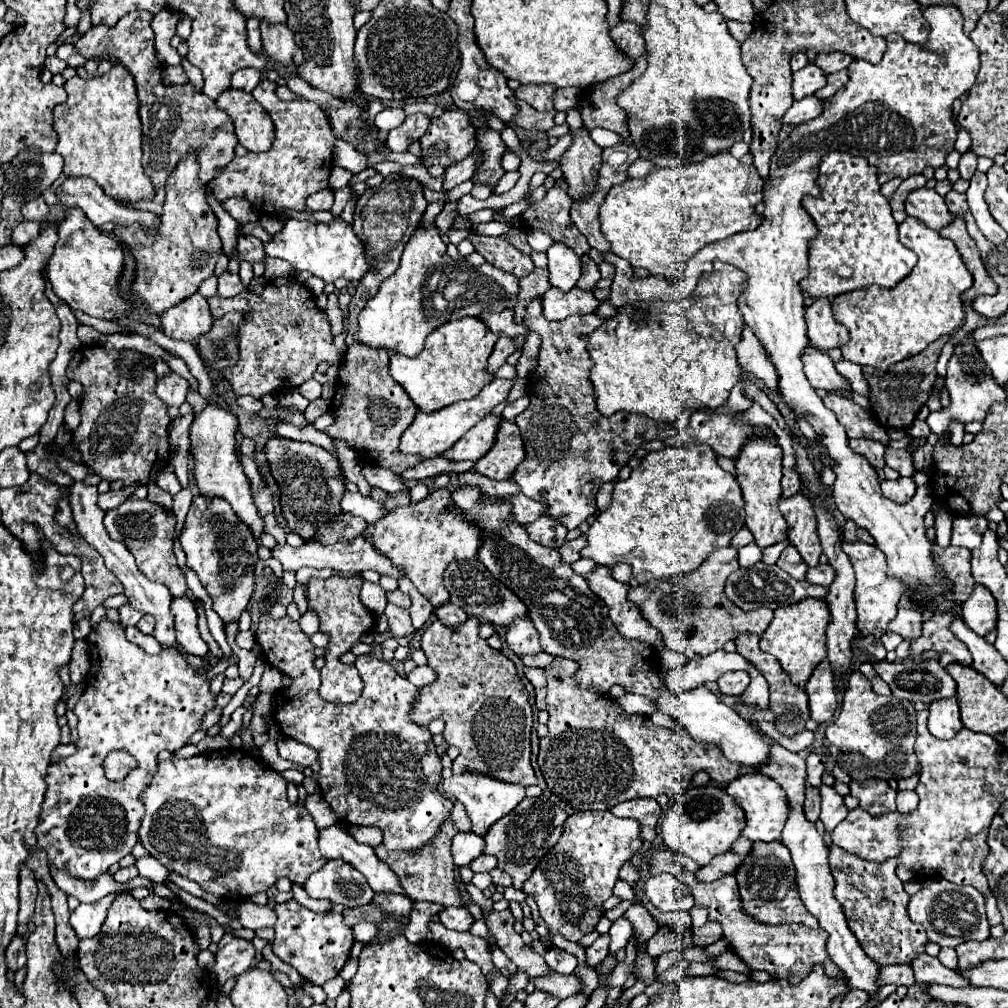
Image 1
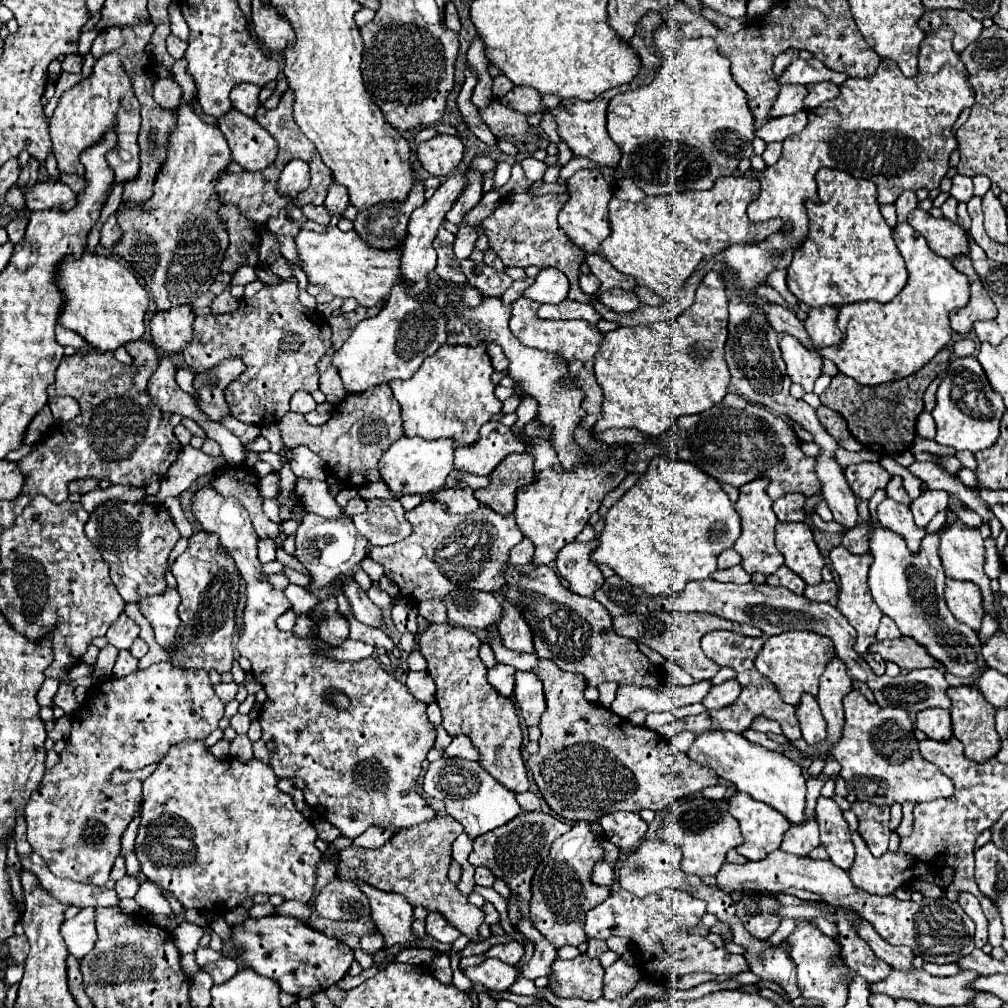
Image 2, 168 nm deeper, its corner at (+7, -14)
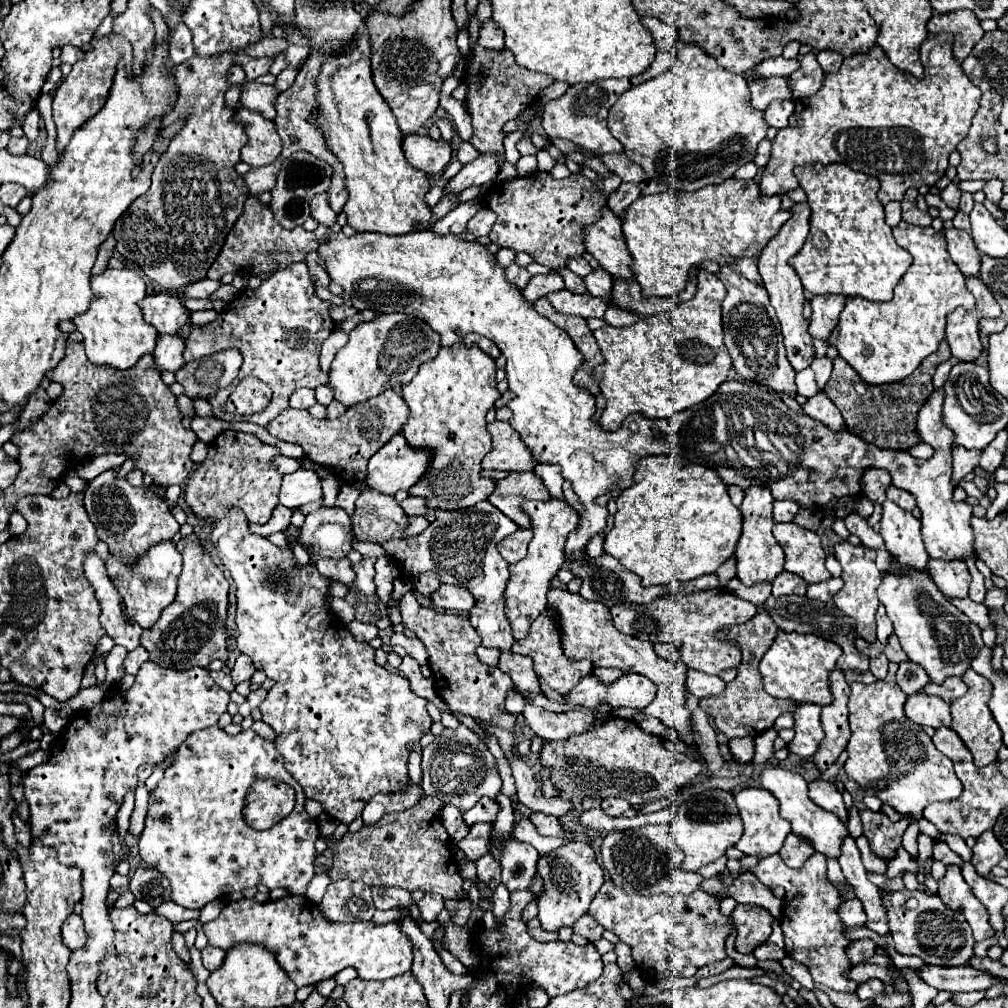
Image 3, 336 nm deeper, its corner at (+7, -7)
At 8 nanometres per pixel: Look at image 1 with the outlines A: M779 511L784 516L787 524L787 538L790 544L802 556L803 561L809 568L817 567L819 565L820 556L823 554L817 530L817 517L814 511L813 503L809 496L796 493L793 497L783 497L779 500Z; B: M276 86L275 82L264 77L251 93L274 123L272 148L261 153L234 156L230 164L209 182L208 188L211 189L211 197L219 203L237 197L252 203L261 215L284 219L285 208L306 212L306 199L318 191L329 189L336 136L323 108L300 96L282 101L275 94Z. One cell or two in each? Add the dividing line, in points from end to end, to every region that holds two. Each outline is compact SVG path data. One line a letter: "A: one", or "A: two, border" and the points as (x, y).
A: one
B: one

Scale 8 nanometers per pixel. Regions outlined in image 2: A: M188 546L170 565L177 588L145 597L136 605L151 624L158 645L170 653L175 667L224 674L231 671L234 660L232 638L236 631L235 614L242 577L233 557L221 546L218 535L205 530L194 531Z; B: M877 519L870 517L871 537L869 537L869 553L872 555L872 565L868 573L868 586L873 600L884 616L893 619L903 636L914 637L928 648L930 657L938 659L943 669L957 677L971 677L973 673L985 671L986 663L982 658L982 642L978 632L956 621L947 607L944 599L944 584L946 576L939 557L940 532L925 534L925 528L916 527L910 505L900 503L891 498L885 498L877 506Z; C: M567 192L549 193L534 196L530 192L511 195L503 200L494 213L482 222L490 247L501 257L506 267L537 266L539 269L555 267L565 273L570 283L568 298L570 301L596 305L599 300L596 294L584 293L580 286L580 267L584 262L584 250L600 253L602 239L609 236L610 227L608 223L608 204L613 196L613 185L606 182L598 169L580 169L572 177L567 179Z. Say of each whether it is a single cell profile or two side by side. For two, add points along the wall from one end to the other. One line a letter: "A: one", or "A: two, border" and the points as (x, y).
A: two, border (176, 589), (179, 596), (177, 614), (180, 623), (176, 628), (177, 643), (168, 650)
B: two, border (878, 519), (883, 526), (900, 534), (912, 552), (918, 549), (921, 540), (926, 536)
C: two, border (566, 193), (562, 206), (558, 210), (557, 221), (560, 228), (583, 250)

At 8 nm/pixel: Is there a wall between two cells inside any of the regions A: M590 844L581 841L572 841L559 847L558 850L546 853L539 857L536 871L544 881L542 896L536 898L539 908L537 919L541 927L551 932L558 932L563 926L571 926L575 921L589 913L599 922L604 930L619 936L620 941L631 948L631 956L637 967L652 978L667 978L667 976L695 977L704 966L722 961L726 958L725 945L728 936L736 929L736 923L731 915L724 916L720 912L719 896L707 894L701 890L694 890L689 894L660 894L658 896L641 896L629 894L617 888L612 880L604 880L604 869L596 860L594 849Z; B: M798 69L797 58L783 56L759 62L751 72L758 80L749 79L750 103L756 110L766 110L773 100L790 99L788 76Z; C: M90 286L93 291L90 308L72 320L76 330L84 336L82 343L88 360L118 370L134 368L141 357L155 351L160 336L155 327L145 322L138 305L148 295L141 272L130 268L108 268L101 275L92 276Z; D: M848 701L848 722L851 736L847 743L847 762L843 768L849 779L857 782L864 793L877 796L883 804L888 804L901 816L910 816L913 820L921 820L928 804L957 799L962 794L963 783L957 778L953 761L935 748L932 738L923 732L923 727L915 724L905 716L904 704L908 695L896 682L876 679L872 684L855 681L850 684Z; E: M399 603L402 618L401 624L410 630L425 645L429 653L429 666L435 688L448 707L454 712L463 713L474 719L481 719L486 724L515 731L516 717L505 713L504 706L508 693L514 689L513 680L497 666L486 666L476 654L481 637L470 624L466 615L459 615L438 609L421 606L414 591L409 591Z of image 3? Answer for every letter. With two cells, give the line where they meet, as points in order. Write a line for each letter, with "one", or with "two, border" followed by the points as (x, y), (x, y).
A: two, border (604, 880), (588, 905), (588, 912)
B: two, border (759, 78), (761, 76), (782, 76), (787, 78)
C: one
D: one
E: one

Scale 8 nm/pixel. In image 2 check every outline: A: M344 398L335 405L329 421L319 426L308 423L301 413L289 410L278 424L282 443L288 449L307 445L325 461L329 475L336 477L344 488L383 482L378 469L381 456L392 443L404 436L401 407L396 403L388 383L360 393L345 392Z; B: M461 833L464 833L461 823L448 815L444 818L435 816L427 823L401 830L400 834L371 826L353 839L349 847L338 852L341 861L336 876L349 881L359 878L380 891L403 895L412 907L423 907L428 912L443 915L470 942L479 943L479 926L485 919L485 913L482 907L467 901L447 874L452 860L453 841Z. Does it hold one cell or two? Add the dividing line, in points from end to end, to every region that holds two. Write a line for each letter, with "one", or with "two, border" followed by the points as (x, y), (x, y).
A: one
B: two, border (393, 834), (380, 847), (364, 848), (352, 845)

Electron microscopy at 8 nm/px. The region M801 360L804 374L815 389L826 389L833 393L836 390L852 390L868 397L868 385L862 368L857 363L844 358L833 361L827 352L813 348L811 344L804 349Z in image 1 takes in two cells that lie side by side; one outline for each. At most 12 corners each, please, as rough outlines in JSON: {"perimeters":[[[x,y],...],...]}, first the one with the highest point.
{"perimeters":[[[808,344],[801,360],[815,389],[851,390],[827,352]],[[840,358],[838,373],[852,391],[868,397],[868,385],[860,365]]]}

